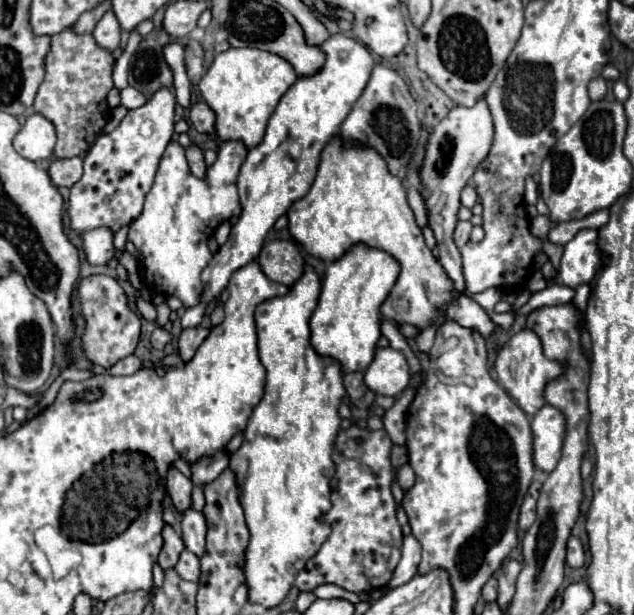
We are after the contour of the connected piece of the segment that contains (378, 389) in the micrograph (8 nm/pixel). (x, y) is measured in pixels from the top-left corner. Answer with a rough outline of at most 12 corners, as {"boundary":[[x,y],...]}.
{"boundary":[[376,349],[364,383],[376,395],[400,395],[410,385],[404,355]]}

